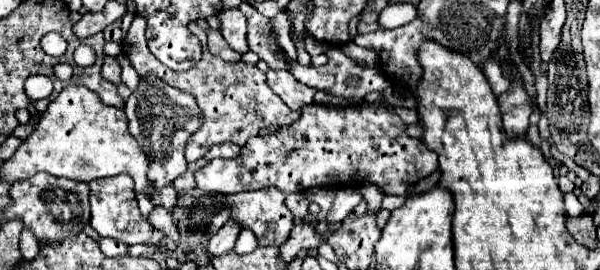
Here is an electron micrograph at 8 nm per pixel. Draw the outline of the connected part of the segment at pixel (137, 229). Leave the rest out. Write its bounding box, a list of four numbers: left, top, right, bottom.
[90,175,154,245]

